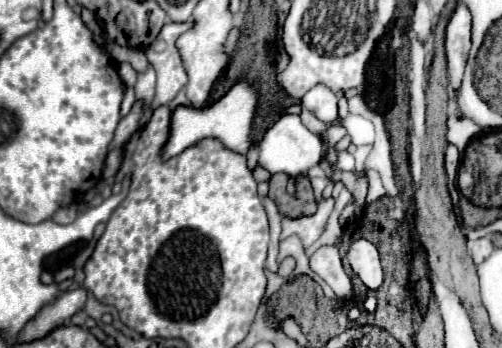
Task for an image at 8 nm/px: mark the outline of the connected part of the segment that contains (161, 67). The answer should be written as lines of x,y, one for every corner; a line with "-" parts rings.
169,22
161,28
155,42
145,50
149,64
157,72
157,94
151,104
151,110
169,104
177,96
177,92
187,84
187,74
183,70
183,62
175,48
175,42
189,28
191,24

